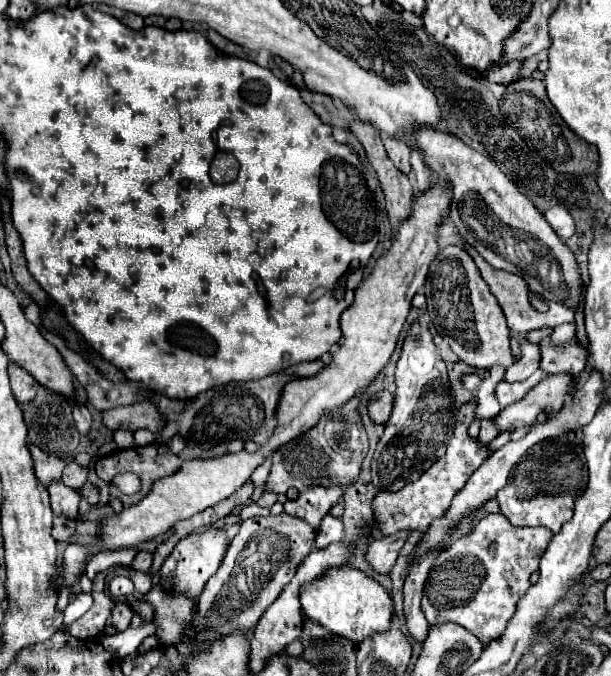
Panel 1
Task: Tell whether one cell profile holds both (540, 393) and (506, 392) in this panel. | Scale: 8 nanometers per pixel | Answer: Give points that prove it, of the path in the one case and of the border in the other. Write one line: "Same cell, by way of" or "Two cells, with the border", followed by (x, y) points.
Two cells, with the border (502, 407), (510, 406), (522, 400), (535, 384), (538, 384), (548, 375)

